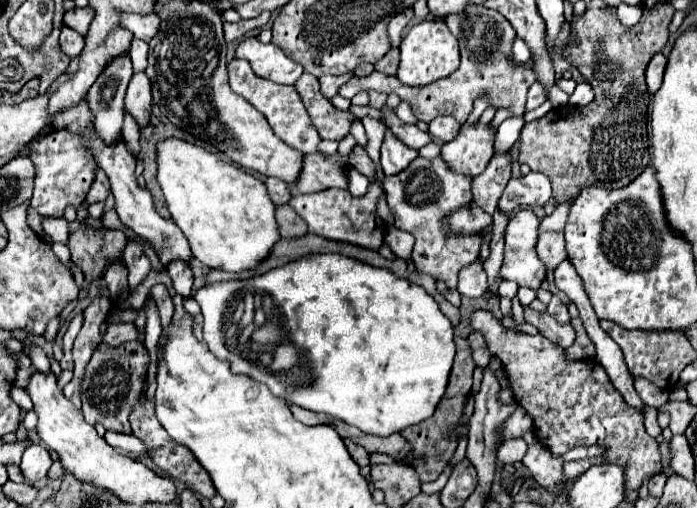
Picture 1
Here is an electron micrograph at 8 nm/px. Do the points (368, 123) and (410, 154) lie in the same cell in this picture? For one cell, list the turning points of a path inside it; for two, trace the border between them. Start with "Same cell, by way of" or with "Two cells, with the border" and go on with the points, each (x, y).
Two cells, with the border (384, 176), (383, 168), (380, 164), (380, 149), (383, 145), (383, 141), (385, 141), (385, 135), (388, 130)

